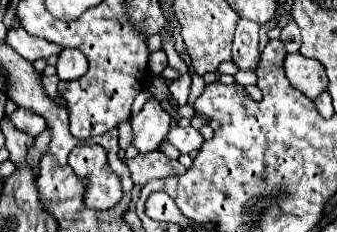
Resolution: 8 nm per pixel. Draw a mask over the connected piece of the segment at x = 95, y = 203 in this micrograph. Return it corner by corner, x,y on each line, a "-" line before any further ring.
78,145
72,149
68,163
76,175
88,179
86,205
92,209
110,209
120,197
120,181
110,171
107,152
100,145

